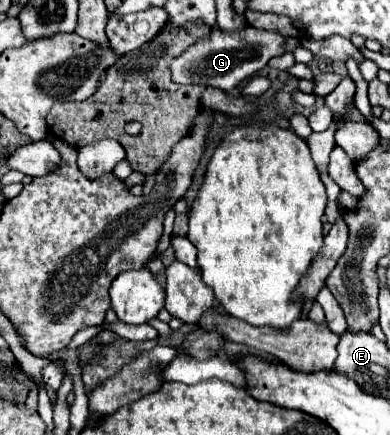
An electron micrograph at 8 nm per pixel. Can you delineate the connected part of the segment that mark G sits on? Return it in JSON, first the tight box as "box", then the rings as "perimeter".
{"box":[171,27,285,91],"perimeter":[[[215,27],[209,39],[197,41],[181,57],[173,59],[171,63],[173,81],[175,83],[201,83],[201,85],[211,85],[221,91],[229,91],[235,85],[239,85],[243,79],[263,69],[271,57],[283,55],[283,41],[285,37],[273,31],[263,31],[255,27],[247,27],[243,31],[233,31],[233,33],[225,33]]]}

